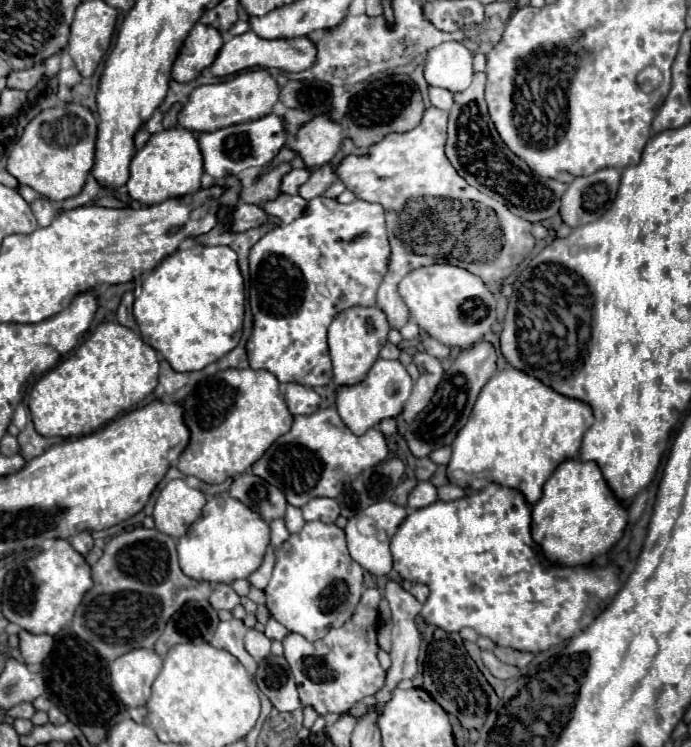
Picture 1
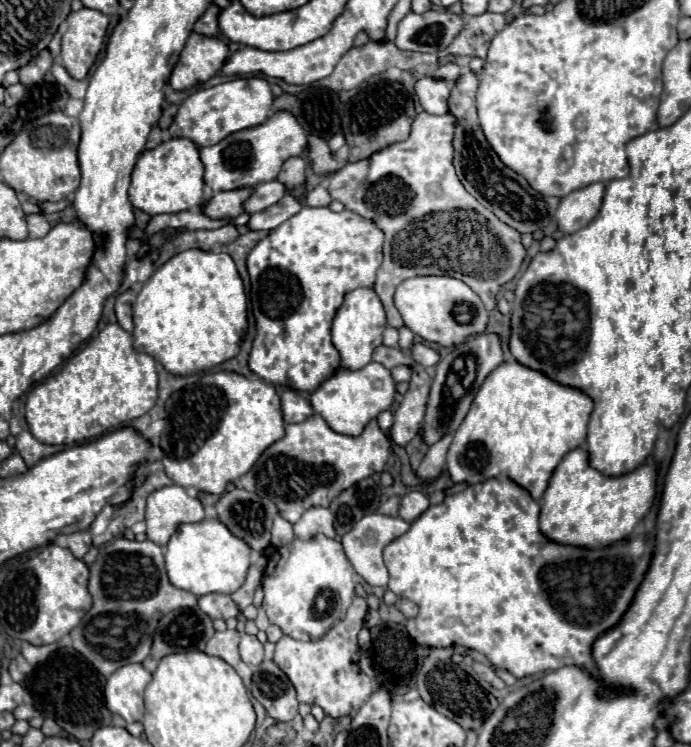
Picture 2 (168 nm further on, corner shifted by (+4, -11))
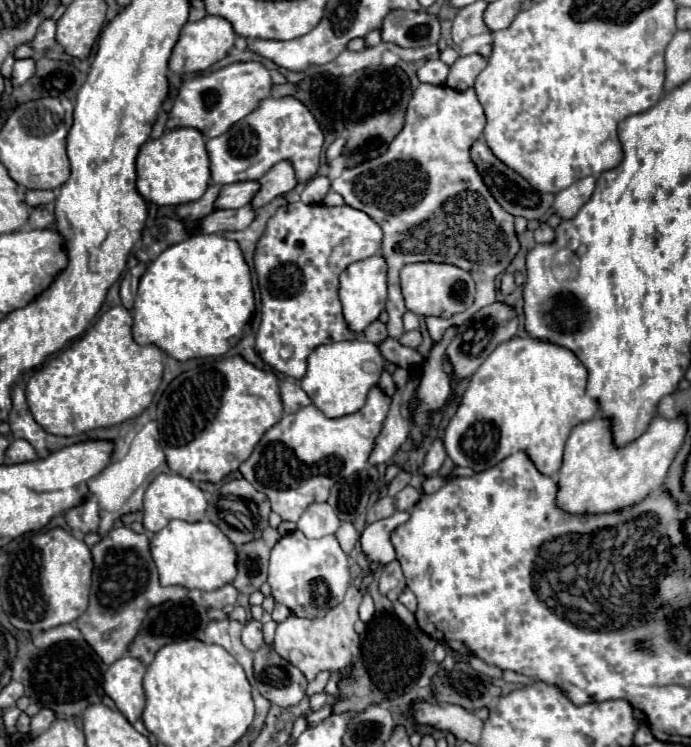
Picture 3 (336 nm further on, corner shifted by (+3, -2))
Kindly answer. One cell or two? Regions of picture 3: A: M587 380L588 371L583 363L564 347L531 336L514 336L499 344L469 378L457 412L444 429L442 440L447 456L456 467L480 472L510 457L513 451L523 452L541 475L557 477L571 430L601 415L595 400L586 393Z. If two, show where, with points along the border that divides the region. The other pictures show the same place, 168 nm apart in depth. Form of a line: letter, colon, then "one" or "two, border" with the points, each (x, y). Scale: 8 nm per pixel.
A: one

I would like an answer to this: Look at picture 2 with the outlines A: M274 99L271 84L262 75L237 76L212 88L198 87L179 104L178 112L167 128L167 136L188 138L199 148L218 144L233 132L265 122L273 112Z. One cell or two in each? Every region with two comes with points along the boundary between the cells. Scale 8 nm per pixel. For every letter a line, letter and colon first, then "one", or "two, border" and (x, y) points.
A: one

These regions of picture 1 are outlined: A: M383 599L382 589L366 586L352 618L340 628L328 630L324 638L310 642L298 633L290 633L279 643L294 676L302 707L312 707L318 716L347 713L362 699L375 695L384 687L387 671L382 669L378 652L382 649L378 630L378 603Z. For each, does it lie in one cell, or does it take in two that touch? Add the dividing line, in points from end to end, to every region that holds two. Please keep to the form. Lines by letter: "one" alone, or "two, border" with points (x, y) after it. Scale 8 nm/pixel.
A: one

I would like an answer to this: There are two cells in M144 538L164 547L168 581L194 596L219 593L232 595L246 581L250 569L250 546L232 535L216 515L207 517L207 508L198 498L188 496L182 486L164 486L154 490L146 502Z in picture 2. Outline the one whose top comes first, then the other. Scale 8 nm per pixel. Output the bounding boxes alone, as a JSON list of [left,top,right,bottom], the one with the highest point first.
[[144,486,207,547],[164,515,250,597]]

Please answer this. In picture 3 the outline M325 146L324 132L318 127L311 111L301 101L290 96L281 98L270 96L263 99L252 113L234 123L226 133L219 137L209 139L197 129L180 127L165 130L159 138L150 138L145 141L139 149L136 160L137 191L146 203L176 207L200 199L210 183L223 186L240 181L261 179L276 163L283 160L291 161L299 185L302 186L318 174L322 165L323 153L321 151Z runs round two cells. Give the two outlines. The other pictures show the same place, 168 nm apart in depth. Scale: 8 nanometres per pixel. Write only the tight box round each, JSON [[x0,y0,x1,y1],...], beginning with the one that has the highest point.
[[206,96,324,186],[136,127,210,207]]

